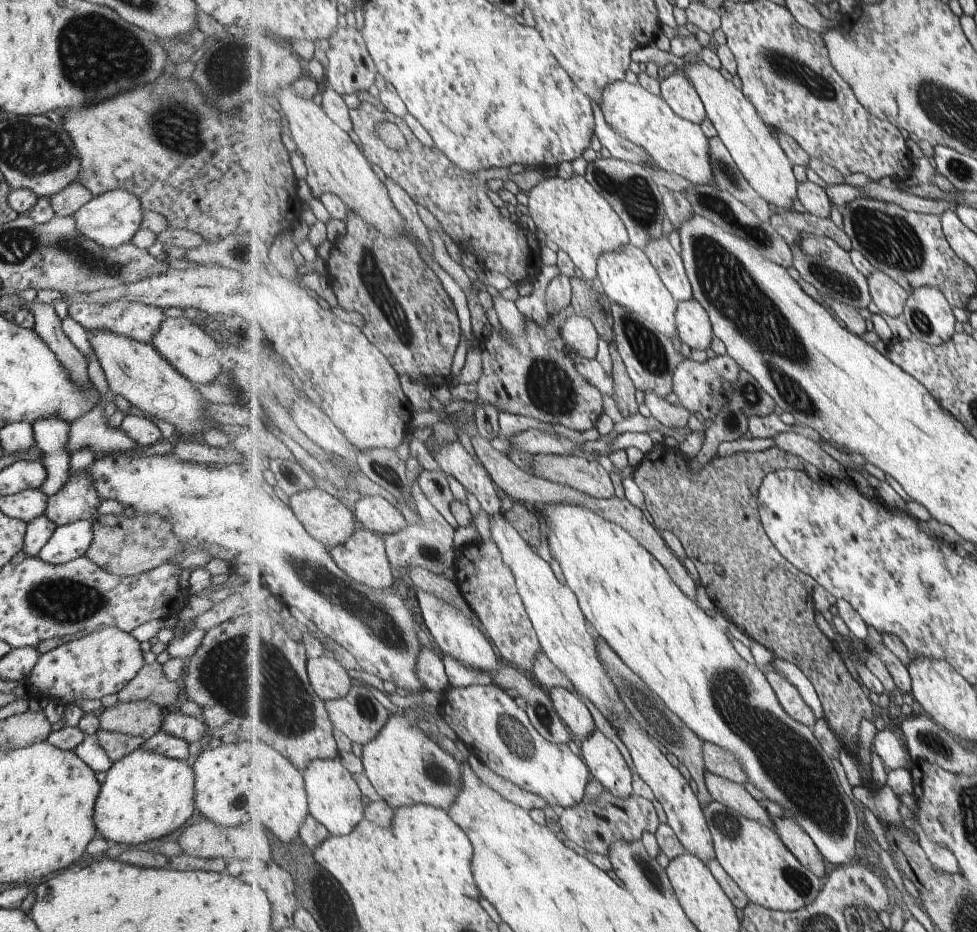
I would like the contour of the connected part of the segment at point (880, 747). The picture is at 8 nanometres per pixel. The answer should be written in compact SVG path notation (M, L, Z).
M890 728L884 731L878 731L873 739L875 750L881 758L883 764L887 769L906 768L910 769L912 774L912 768L915 761L911 758L909 762L906 758L906 748L904 744L898 739L896 732Z

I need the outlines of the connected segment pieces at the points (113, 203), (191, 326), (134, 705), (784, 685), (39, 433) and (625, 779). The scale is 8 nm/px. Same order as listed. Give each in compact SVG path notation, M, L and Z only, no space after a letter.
M113 189L93 197L73 214L76 227L83 237L91 239L104 249L126 243L140 228L141 205L134 194L125 189Z
M165 317L151 337L150 344L179 373L193 385L217 382L221 373L221 358L217 356L217 342L202 331L200 321L185 317Z
M151 701L118 703L96 713L98 729L108 733L121 733L148 739L160 730L162 707Z
M773 670L768 674L773 690L776 690L783 708L797 721L813 728L817 717L813 709L805 702L801 693L779 671Z
M58 417L42 418L32 422L31 428L35 448L42 455L40 462L46 470L40 489L50 497L65 486L70 475L70 456L66 451L68 422Z
M597 729L581 740L580 750L593 778L600 780L607 791L622 799L634 794L631 768L611 738Z

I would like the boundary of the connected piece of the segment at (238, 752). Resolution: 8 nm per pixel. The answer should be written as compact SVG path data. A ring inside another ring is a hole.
M261 741L222 744L200 753L193 764L194 807L209 822L224 826L264 825L275 840L291 842L309 818L304 773L281 751Z

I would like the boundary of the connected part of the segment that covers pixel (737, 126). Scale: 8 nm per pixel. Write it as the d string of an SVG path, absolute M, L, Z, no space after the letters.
M702 59L694 65L687 63L684 70L687 78L696 86L717 134L727 145L745 178L769 204L777 206L779 212L792 210L791 204L798 196L800 182L797 182L793 174L793 162L789 155L772 133L769 124L761 118L756 106L745 96L742 89L727 80L719 69L711 68Z

